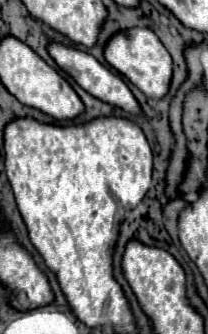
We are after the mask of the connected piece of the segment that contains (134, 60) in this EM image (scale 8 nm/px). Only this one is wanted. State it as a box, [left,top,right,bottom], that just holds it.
[103,27,173,99]

